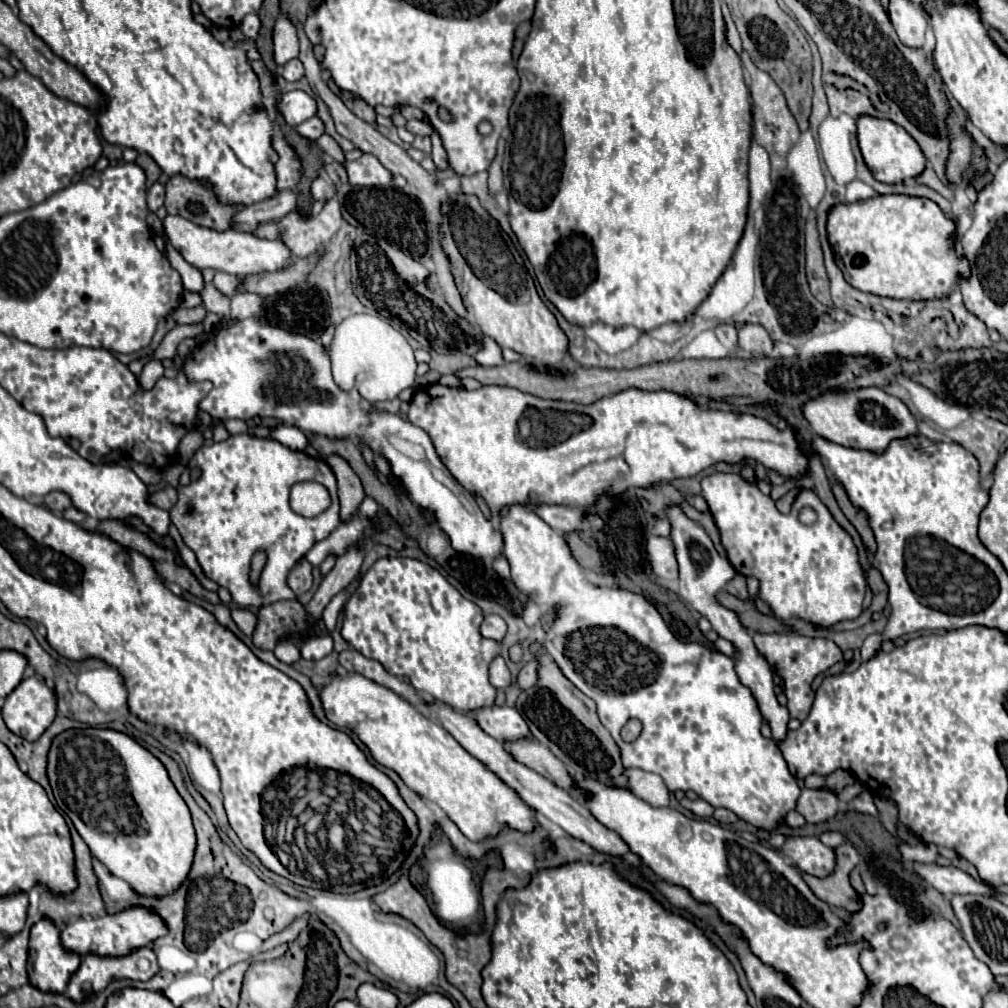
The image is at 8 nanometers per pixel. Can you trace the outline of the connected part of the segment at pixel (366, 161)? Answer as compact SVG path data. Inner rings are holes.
M363 154L359 160L345 164L345 168L349 184L353 187L393 187L393 174L387 168L383 168L383 164L377 158L371 158L371 154Z

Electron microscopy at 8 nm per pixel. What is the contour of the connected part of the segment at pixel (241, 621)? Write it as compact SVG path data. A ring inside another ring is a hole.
M237 608L237 610L239 610L239 616L235 614L235 622L239 624L239 628L243 628L247 636L251 636L257 626L257 616L249 608Z

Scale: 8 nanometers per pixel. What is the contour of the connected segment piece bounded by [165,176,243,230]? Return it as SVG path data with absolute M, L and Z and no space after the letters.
M173 176L165 184L165 208L167 214L183 216L193 224L213 228L213 230L229 230L231 216L243 206L223 206L211 194L211 186L207 182L191 182L183 176Z

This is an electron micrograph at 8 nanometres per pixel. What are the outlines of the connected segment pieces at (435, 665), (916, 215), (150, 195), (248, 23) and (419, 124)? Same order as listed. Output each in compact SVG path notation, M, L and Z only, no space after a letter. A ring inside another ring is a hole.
M381 558L365 572L361 586L347 598L341 636L363 656L381 662L389 674L407 678L415 690L439 698L457 710L477 712L494 704L497 690L489 681L487 666L501 653L499 642L481 636L481 622L483 610L475 602L463 598L433 566L415 558Z
M905 194L843 202L827 212L827 238L845 280L861 292L899 300L943 298L959 278L967 278L967 260L959 258L953 248L955 230L955 222L935 202ZM857 258L861 264L853 262Z
M153 184L153 186L149 188L149 192L147 192L147 208L149 208L151 212L155 212L159 206L163 206L163 198L165 198L165 194L163 194L163 184Z
M247 14L243 18L243 22L241 22L241 30L243 30L243 34L247 38L255 38L257 32L259 32L259 28L261 28L261 20L259 20L257 14Z
M409 120L407 130L415 136L431 136L431 132L433 132L429 122L423 122L423 120Z

